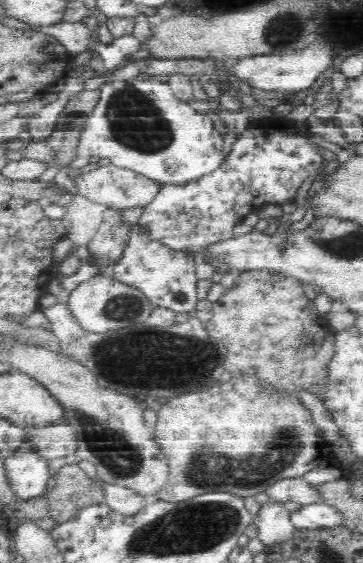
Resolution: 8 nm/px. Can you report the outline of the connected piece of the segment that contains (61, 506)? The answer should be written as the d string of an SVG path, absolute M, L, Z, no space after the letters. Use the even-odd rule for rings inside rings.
M77 462L58 468L56 486L46 494L49 499L49 516L58 524L70 520L80 508L104 500L101 482L89 478Z

